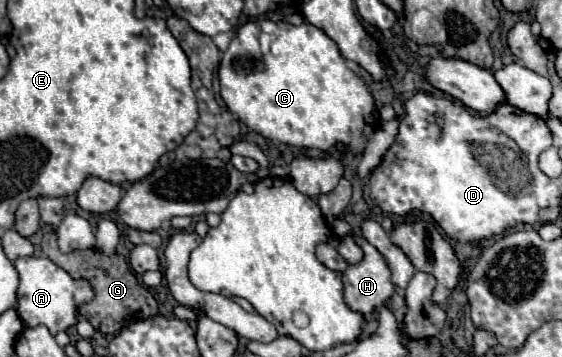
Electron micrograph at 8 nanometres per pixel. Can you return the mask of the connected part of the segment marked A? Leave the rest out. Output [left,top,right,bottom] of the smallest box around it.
[16,257,94,335]

